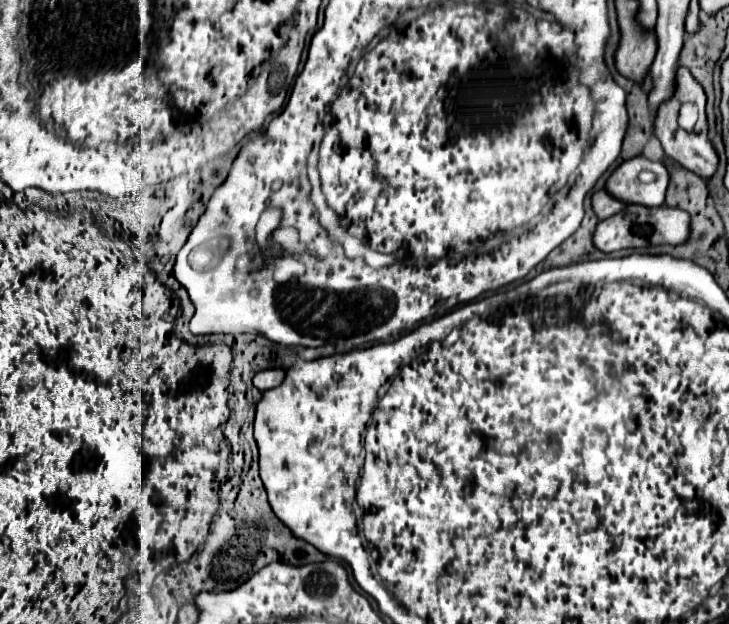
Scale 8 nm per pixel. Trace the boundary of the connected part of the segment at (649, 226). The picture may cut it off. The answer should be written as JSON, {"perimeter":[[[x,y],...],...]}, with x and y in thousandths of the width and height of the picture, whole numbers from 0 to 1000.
{"perimeter":[[[864,327],[859,337],[853,337],[845,346],[837,346],[834,353],[823,356],[815,372],[815,394],[826,404],[842,404],[853,397],[886,397],[886,394],[903,394],[903,391],[919,391],[933,394],[947,385],[947,346],[938,337],[930,333],[886,333],[875,327]]]}

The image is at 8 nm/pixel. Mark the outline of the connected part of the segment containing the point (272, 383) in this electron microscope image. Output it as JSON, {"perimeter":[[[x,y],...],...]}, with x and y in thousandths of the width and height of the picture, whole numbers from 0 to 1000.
{"perimeter":[[[384,590],[359,593],[359,596],[354,596],[354,599],[348,603],[348,619],[351,619],[354,625],[365,628],[365,625],[370,625],[370,622],[384,619],[387,609],[390,609],[390,603],[392,603],[392,599],[390,599],[390,593],[384,593]]]}

